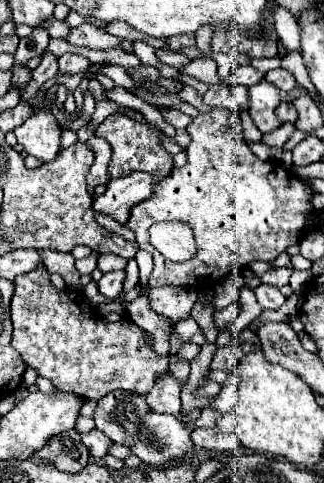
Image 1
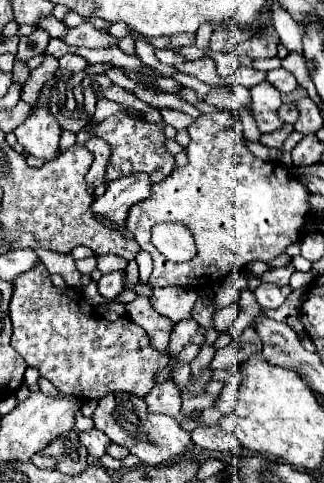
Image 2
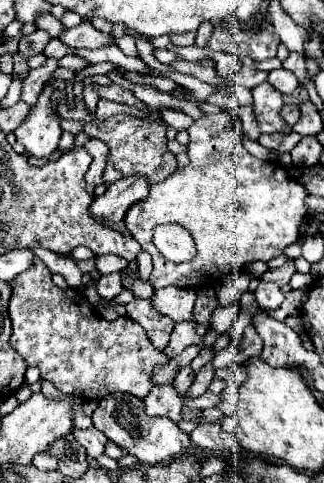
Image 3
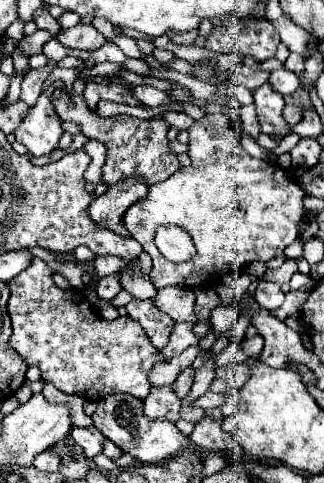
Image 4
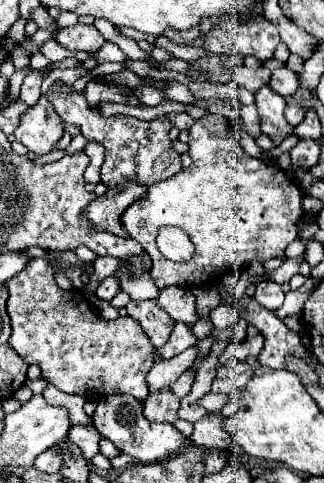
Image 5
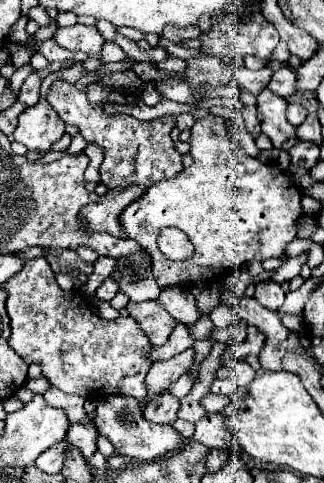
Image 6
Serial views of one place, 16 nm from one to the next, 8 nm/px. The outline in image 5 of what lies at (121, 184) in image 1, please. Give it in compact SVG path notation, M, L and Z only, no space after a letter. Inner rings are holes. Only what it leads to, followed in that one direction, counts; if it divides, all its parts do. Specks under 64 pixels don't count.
M130 182L120 188L112 188L104 196L88 204L88 208L84 208L84 216L88 218L94 230L106 230L112 232L114 236L128 236L124 226L120 224L120 216L132 202L142 198L146 190L148 188L136 182Z

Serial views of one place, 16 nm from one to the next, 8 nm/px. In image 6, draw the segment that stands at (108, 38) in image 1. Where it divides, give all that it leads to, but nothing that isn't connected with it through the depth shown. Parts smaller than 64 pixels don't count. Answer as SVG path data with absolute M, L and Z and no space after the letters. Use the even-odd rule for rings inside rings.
M76 24L76 26L70 26L70 28L58 28L56 34L54 34L54 42L58 46L68 48L68 50L86 52L88 58L84 62L84 68L88 72L94 72L94 70L98 70L102 66L100 52L102 52L104 38L98 32L98 28L82 26L82 24Z

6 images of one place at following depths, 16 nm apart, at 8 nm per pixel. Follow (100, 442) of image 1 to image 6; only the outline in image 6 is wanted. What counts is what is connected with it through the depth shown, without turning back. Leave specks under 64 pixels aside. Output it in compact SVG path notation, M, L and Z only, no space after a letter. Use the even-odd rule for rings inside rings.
M70 422L66 432L66 440L76 448L80 448L80 452L86 458L90 458L96 452L96 438L98 430L92 422Z

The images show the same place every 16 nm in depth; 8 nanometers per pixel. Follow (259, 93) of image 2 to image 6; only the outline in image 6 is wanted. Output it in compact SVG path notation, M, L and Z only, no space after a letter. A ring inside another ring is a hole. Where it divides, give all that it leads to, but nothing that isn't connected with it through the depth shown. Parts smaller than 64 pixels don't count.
M268 88L258 94L258 110L264 114L262 132L272 140L274 148L282 148L286 140L296 138L296 126L288 122L286 106L286 100L280 96L272 96Z

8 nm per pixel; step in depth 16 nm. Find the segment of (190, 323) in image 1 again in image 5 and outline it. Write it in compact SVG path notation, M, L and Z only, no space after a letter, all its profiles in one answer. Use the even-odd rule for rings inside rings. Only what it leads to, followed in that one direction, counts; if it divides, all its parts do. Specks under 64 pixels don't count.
M178 322L176 328L174 328L174 332L170 334L168 342L166 342L162 348L154 348L154 354L152 354L152 356L166 360L166 358L172 358L172 356L184 352L186 348L190 348L190 346L194 346L194 344L196 344L196 338L194 338L194 334L190 332L190 324Z

